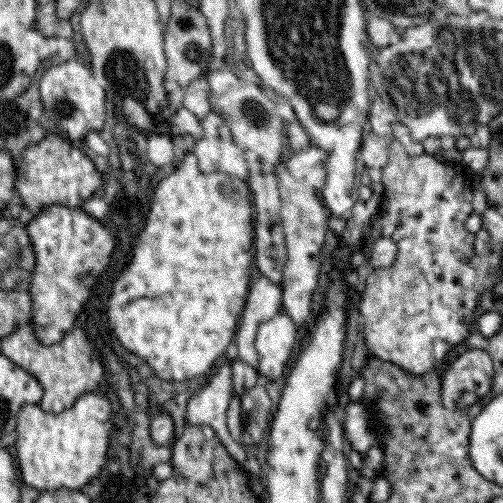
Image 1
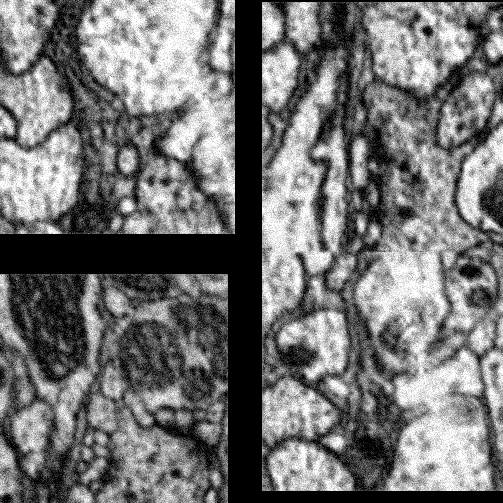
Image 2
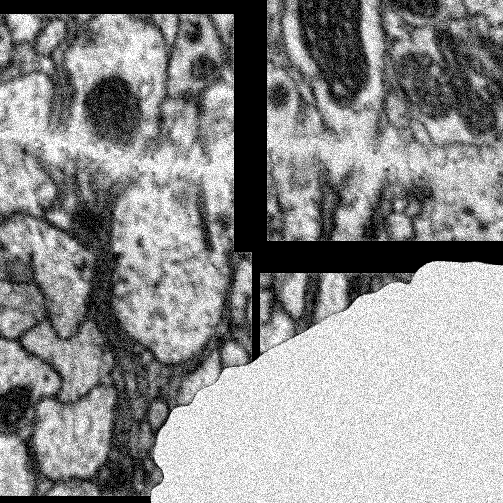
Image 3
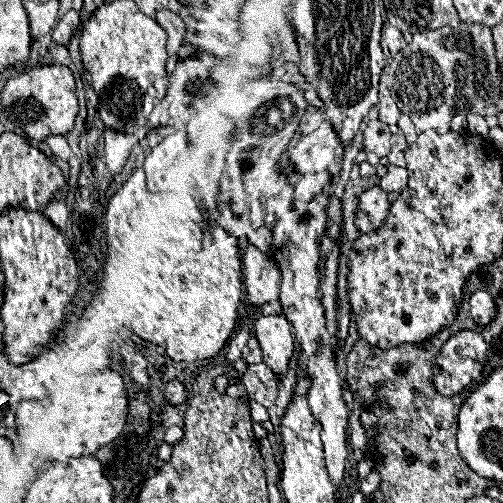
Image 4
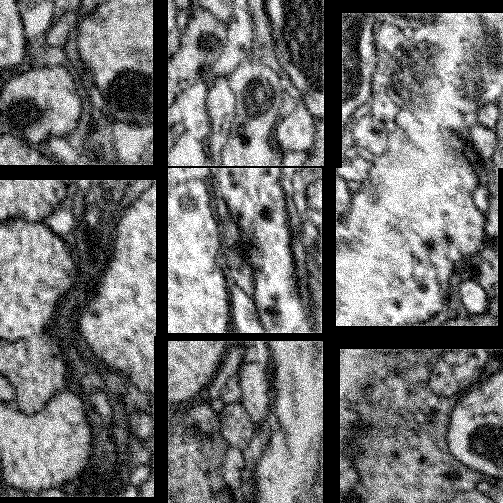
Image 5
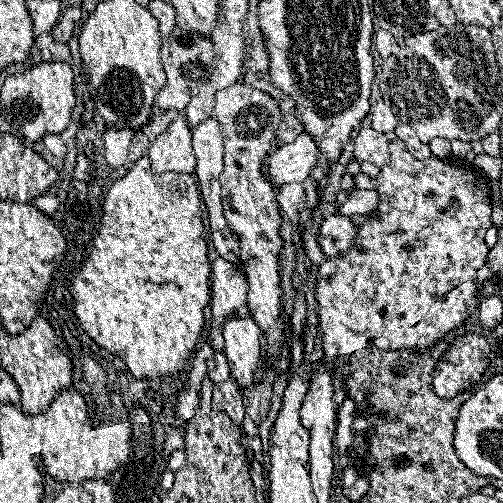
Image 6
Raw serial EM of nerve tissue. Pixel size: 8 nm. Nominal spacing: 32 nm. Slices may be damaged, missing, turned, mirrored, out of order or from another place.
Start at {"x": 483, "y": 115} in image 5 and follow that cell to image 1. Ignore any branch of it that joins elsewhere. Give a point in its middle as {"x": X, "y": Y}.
{"x": 481, "y": 140}

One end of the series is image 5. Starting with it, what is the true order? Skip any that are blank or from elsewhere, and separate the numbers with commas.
5, 4, 6, 2, 1, 3

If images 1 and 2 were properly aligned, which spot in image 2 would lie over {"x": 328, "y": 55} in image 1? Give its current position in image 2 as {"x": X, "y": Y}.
{"x": 67, "y": 316}

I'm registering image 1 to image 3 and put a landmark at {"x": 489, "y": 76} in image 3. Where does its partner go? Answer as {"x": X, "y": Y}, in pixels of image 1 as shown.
{"x": 484, "y": 71}

